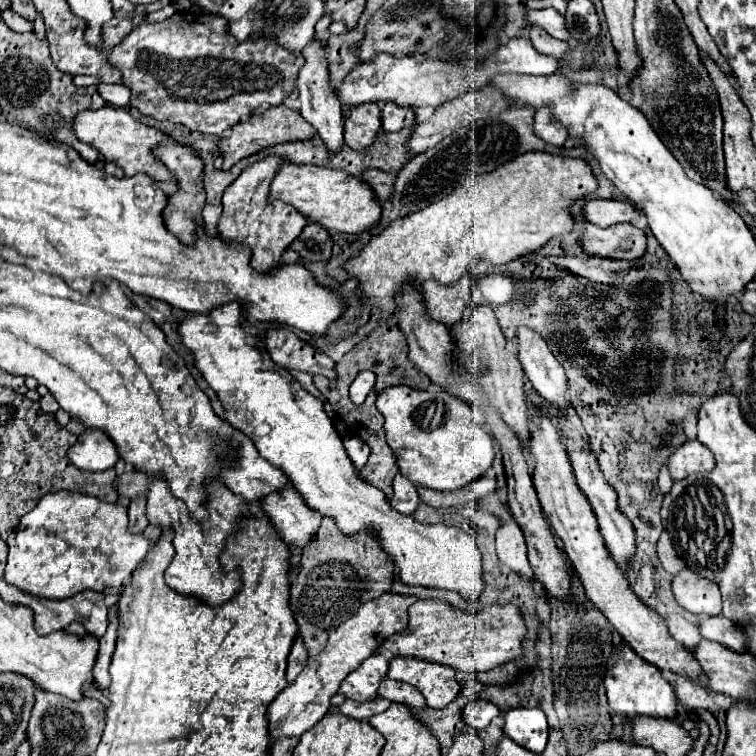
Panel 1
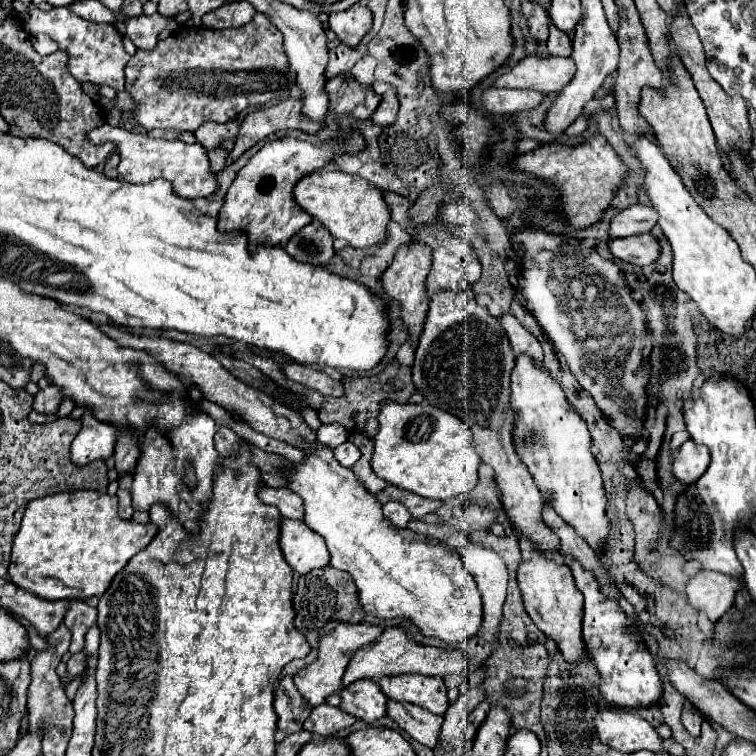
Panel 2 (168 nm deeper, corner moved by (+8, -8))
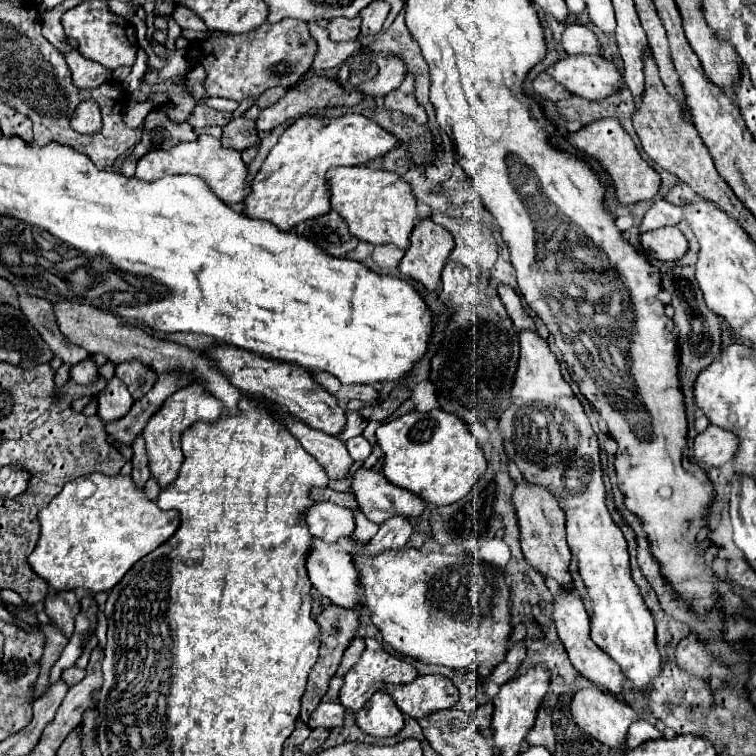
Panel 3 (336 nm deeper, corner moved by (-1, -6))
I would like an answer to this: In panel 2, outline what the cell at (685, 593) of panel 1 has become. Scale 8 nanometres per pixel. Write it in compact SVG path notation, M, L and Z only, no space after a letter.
M702 570L686 586L688 602L696 610L704 610L716 622L726 610L732 608L734 596L742 590L742 582L728 574Z

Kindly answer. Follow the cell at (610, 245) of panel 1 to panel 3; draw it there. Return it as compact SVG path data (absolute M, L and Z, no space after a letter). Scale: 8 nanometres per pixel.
M667 226L639 236L639 242L645 250L655 252L657 260L679 260L687 252L687 240L679 228Z

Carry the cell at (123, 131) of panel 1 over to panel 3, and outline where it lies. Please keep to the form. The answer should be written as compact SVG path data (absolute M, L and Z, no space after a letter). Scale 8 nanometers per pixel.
M201 134L193 142L183 142L167 150L151 150L151 154L145 154L137 160L135 178L139 180L157 180L161 176L169 174L193 174L205 180L205 184L225 202L243 202L243 198L249 194L249 182L247 182L247 168L239 156L237 150L223 148L219 138Z

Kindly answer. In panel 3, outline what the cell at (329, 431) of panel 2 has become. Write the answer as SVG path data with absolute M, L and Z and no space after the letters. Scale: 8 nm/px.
M347 412L347 424L345 430L341 430L341 434L337 434L337 438L341 442L347 442L353 436L359 436L363 432L363 428L367 426L367 422L357 414L357 412Z

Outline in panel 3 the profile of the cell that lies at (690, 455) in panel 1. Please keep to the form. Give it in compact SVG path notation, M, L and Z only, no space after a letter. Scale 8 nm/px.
M709 424L709 428L695 438L693 446L693 460L699 466L715 466L721 468L725 462L729 462L737 450L737 438L719 428Z

